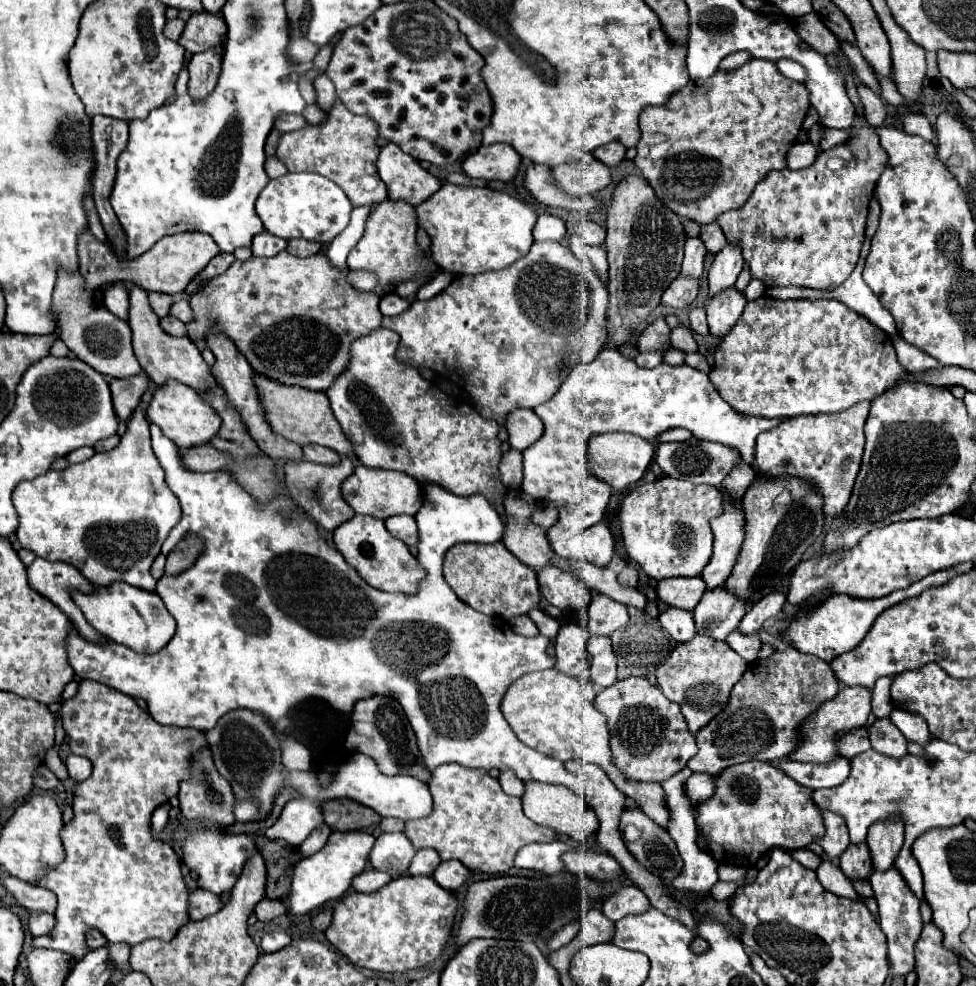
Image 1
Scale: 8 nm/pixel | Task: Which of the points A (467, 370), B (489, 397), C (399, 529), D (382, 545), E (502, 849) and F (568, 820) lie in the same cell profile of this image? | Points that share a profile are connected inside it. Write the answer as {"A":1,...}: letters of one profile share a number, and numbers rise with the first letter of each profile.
{"A":1,"B":1,"C":2,"D":3,"E":4,"F":5}

